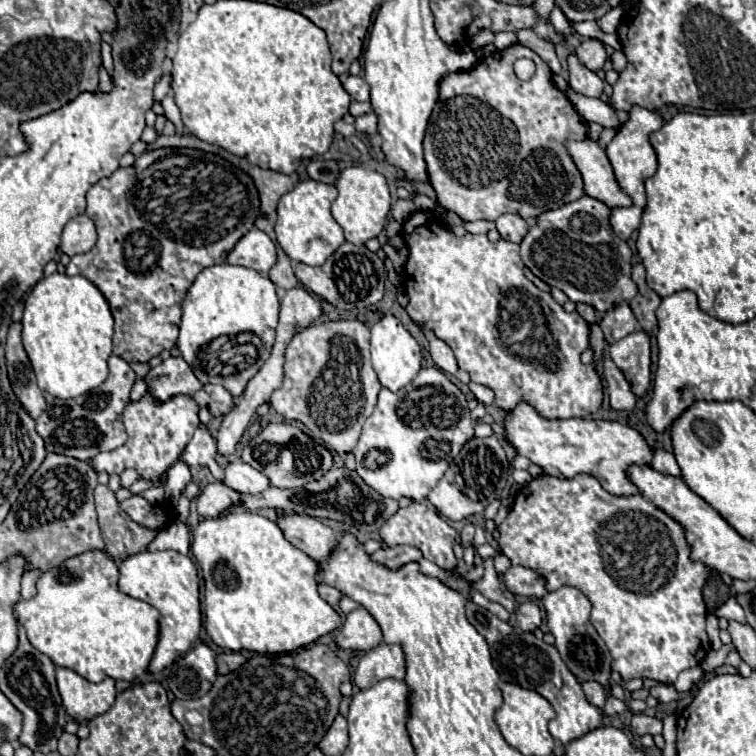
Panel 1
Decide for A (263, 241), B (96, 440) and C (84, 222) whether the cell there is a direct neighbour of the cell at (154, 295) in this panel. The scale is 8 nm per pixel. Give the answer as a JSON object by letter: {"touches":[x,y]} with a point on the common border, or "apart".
{"A":{"touches":[237,242]},"B":{"touches":[121,356]},"C":{"touches":[96,234]}}

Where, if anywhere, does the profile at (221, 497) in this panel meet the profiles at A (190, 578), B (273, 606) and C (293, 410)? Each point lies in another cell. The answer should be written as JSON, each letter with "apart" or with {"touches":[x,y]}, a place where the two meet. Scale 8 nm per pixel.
{"A":"apart","B":{"touches":[221,514]},"C":"apart"}

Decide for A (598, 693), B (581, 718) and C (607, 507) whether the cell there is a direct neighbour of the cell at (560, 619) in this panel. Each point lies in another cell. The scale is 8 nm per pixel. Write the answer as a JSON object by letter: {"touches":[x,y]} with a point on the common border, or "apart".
{"A":{"touches":[596,682]},"B":{"touches":[566,664]},"C":{"touches":[589,618]}}

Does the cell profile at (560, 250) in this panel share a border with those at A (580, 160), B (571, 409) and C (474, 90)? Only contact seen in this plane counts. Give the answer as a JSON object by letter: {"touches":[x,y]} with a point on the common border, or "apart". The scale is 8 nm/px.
{"A":{"touches":[598,200]},"B":{"touches":[520,256]},"C":{"touches":[561,206]}}

